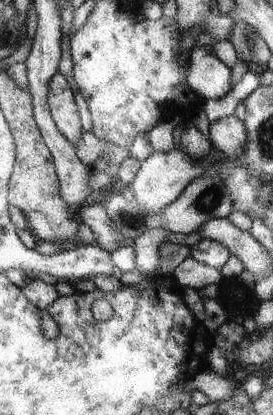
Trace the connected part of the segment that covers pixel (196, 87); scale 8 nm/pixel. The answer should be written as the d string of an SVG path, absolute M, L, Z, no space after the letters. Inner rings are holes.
M193 47L187 53L187 72L188 85L200 100L223 99L232 90L231 69L211 48Z

